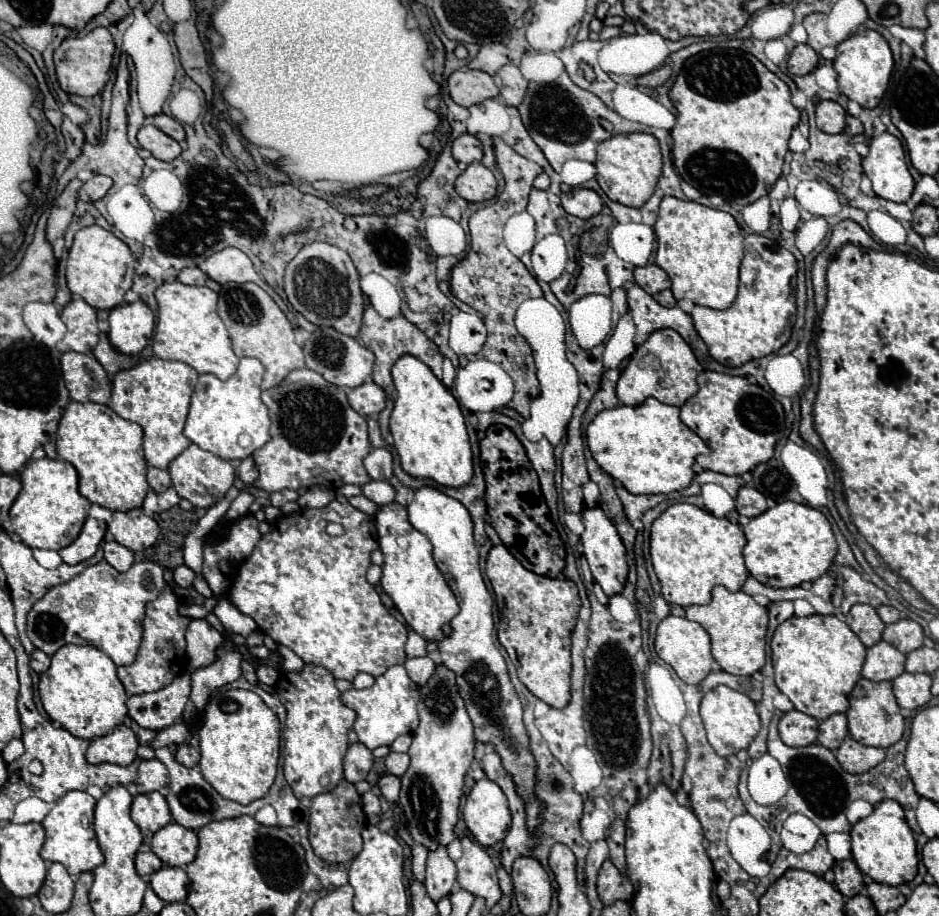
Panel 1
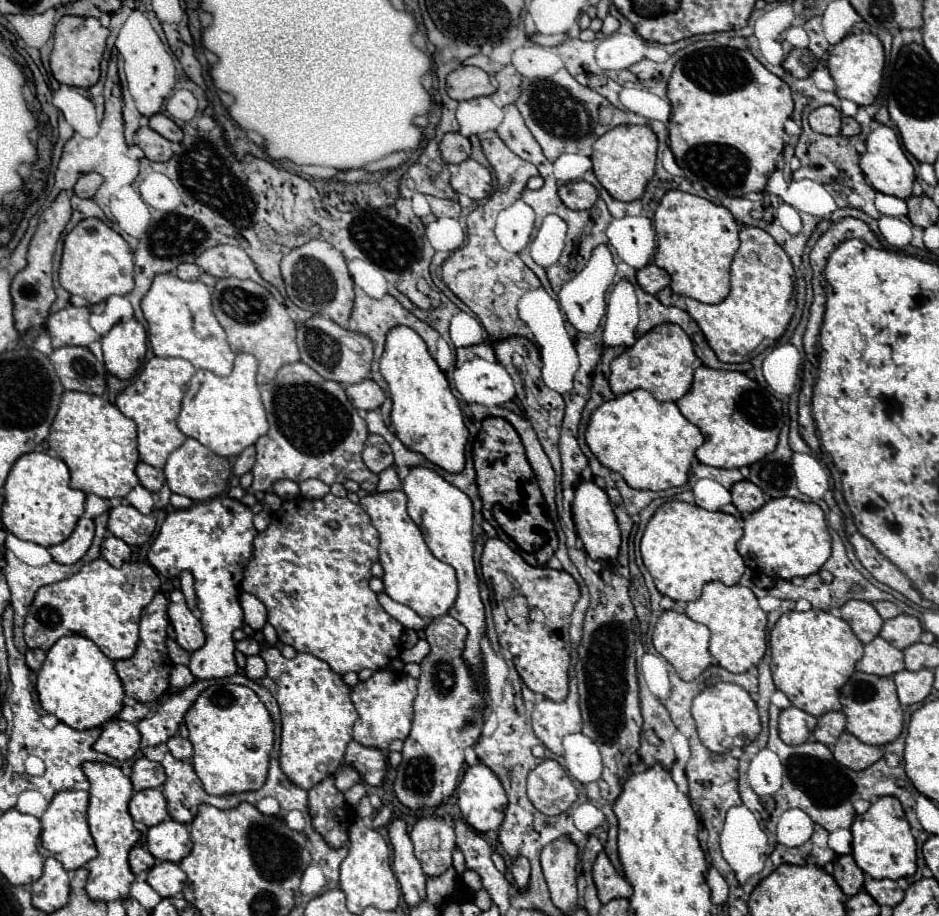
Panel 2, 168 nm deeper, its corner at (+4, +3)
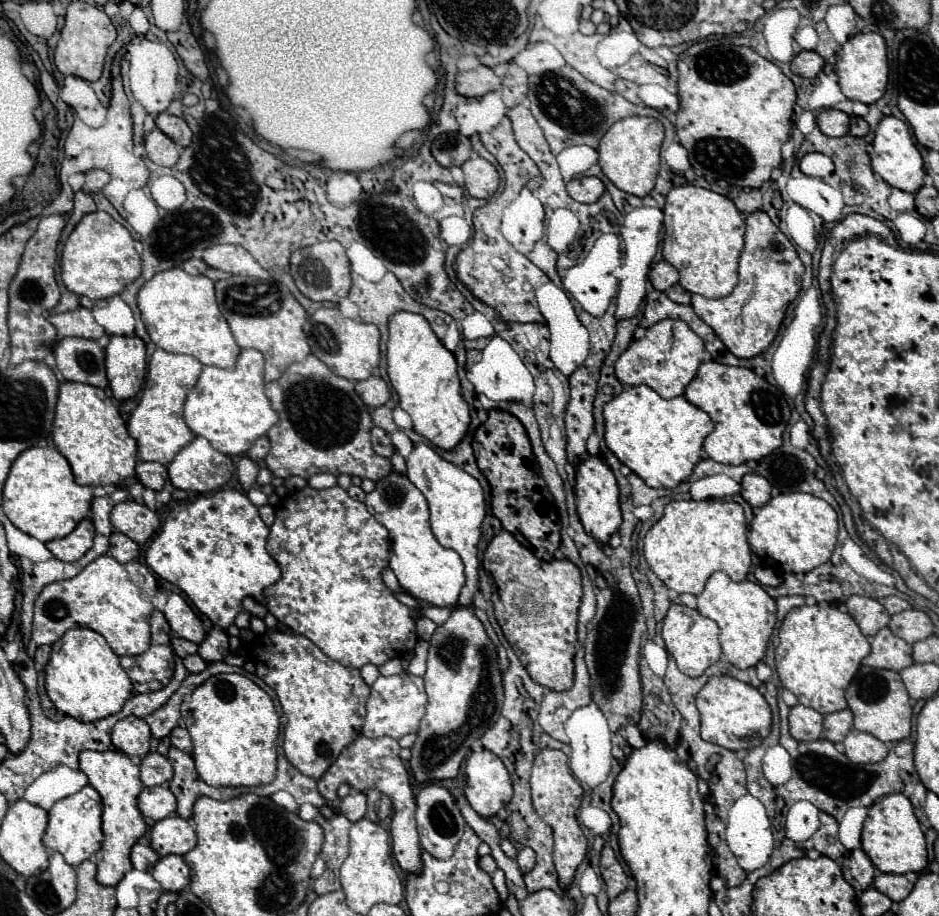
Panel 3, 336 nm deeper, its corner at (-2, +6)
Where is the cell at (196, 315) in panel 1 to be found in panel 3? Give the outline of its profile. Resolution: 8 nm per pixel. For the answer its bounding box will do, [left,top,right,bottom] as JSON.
[137,268,241,368]

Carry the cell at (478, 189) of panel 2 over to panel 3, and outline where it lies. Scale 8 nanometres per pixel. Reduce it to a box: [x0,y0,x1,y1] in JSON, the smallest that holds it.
[463,156,499,198]

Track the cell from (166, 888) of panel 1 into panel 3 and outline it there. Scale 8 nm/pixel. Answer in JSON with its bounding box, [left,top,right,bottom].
[151,856,191,892]

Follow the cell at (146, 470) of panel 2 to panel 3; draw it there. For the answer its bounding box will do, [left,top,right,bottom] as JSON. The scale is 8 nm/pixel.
[137,462,167,492]

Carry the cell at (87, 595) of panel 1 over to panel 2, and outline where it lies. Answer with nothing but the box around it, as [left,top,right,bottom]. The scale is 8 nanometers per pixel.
[25,557,159,661]

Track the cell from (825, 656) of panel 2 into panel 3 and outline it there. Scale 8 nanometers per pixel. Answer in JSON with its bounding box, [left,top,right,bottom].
[775,604,869,716]

